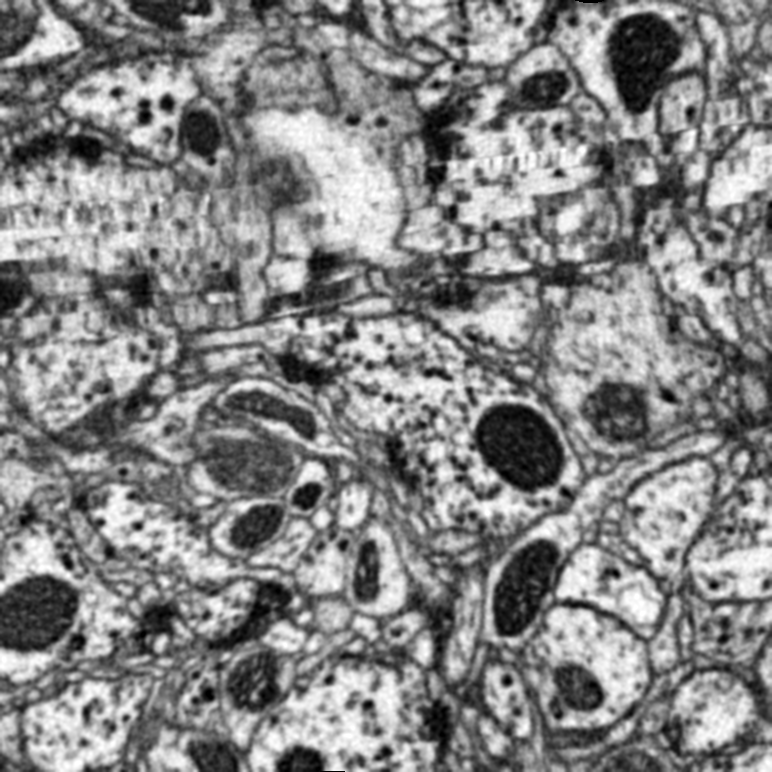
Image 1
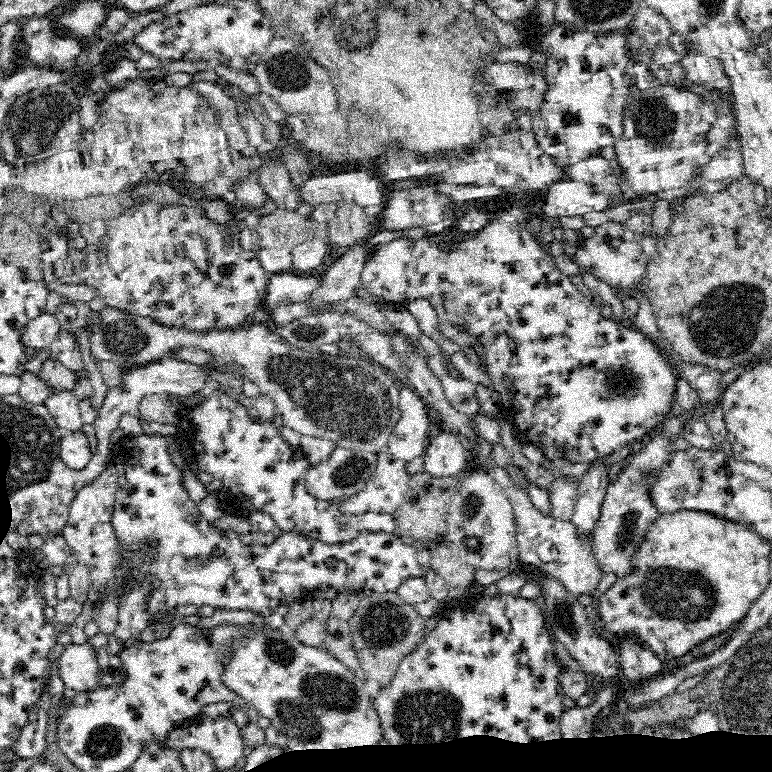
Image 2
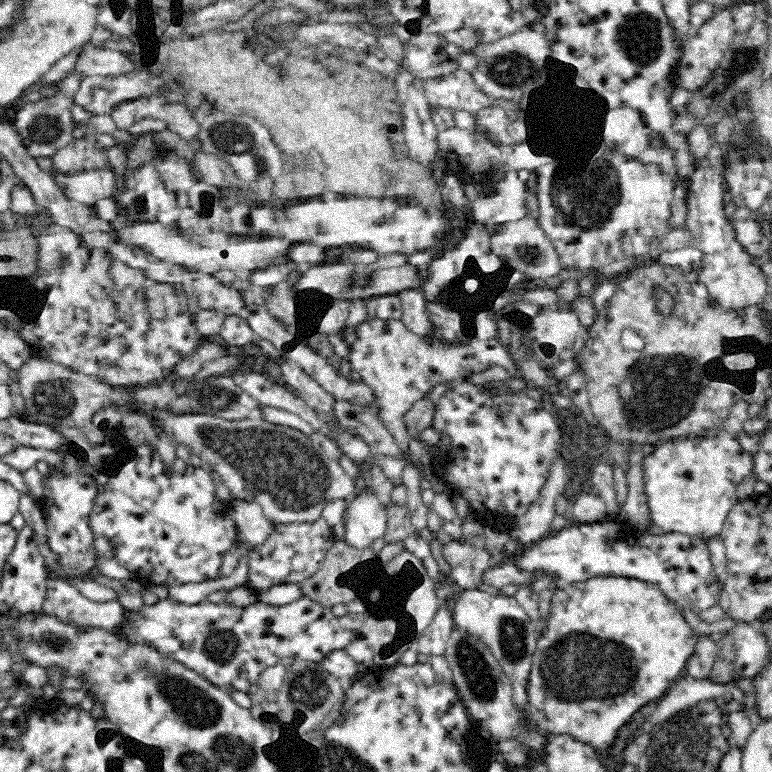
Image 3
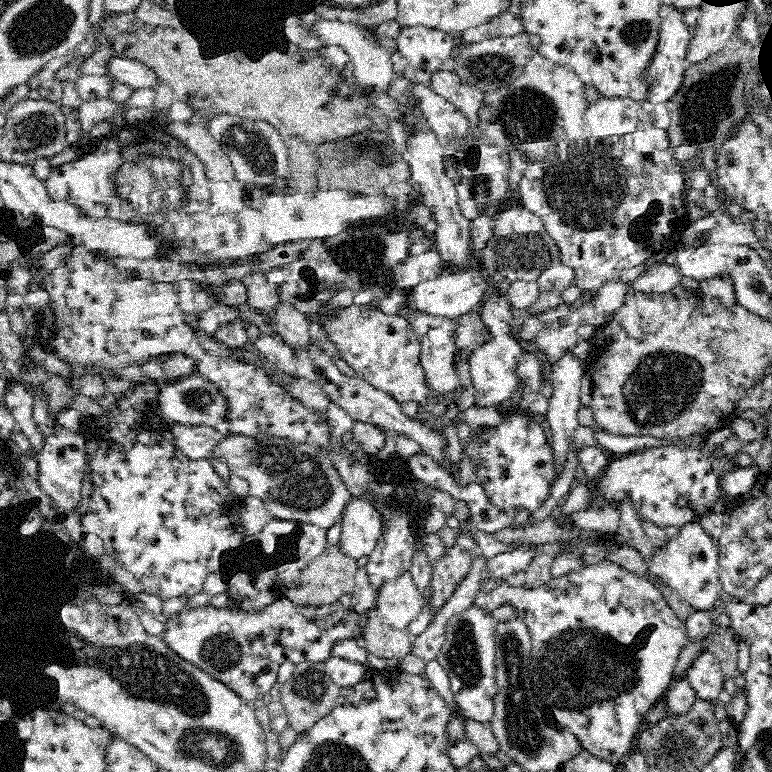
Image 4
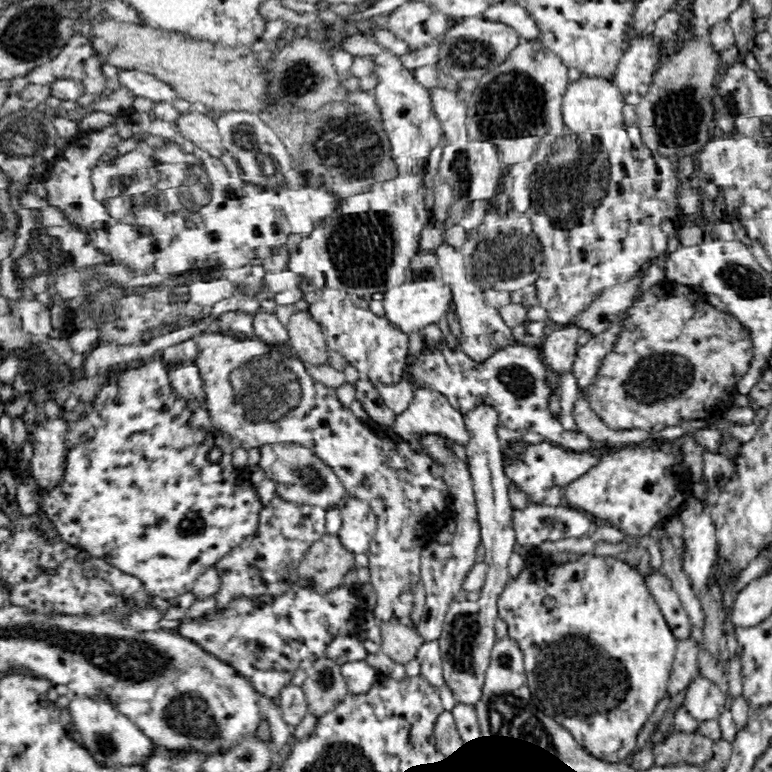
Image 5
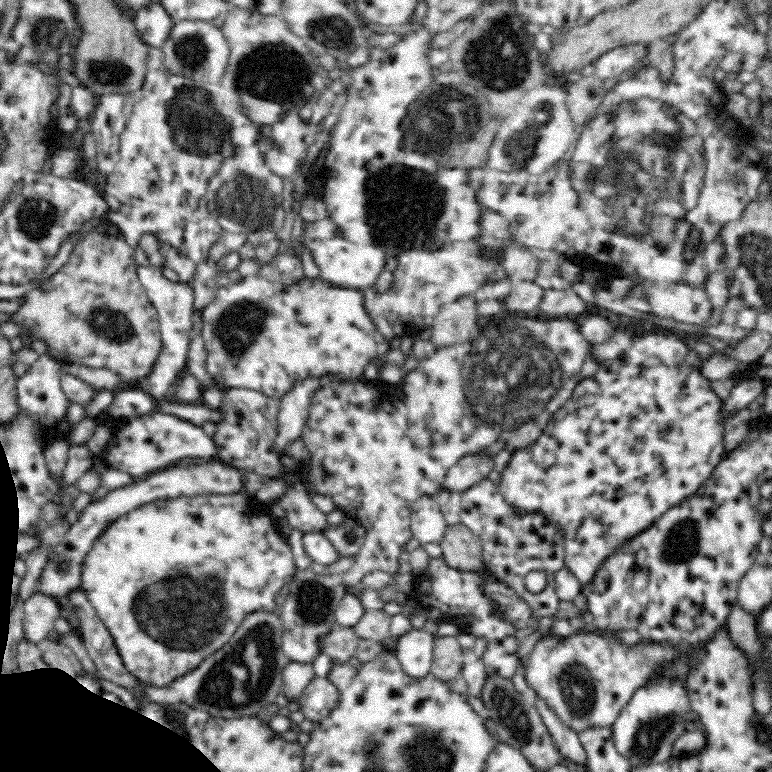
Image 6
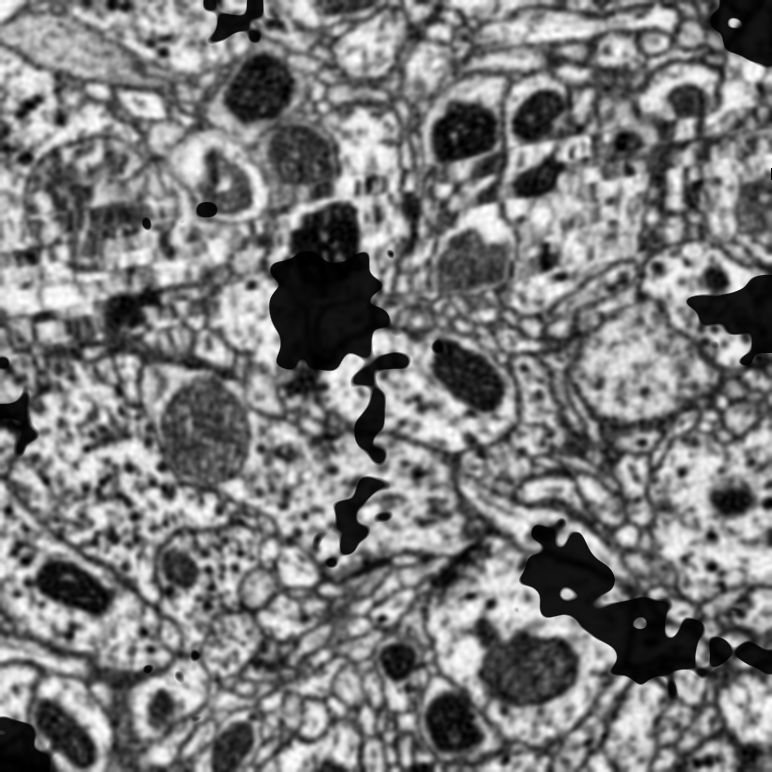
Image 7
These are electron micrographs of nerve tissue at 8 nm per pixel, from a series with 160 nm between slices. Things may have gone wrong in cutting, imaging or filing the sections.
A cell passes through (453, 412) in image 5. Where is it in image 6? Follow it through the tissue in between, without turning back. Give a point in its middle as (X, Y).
(296, 406)

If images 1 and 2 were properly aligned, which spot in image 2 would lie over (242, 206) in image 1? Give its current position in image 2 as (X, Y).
(332, 130)

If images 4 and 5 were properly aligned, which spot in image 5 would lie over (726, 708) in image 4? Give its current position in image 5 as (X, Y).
(723, 730)

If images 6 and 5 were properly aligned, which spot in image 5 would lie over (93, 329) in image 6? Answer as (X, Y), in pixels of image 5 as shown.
(680, 381)

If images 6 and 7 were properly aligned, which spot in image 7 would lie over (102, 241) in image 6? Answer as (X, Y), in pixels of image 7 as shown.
(640, 306)

